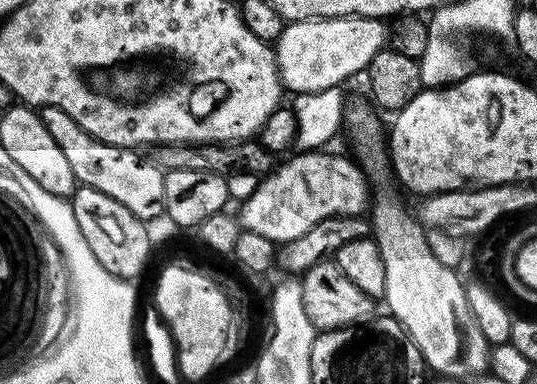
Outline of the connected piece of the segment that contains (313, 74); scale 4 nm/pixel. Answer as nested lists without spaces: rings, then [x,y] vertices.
[[[315,16],[310,20],[291,20],[283,27],[281,34],[278,35],[276,43],[273,45],[274,58],[278,61],[278,73],[282,78],[283,85],[287,89],[291,88],[291,93],[297,94],[301,92],[316,92],[328,90],[330,87],[339,87],[345,85],[345,80],[353,78],[357,72],[365,73],[370,67],[372,58],[376,58],[376,54],[381,52],[388,44],[388,28],[385,28],[381,19],[373,16]]]

